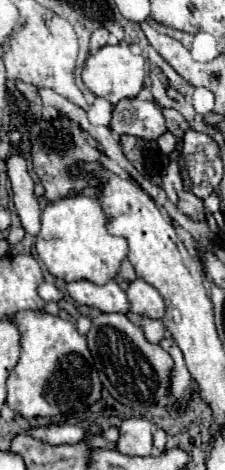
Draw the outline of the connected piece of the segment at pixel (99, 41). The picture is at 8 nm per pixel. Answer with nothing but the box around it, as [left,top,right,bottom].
[90,28,110,52]

